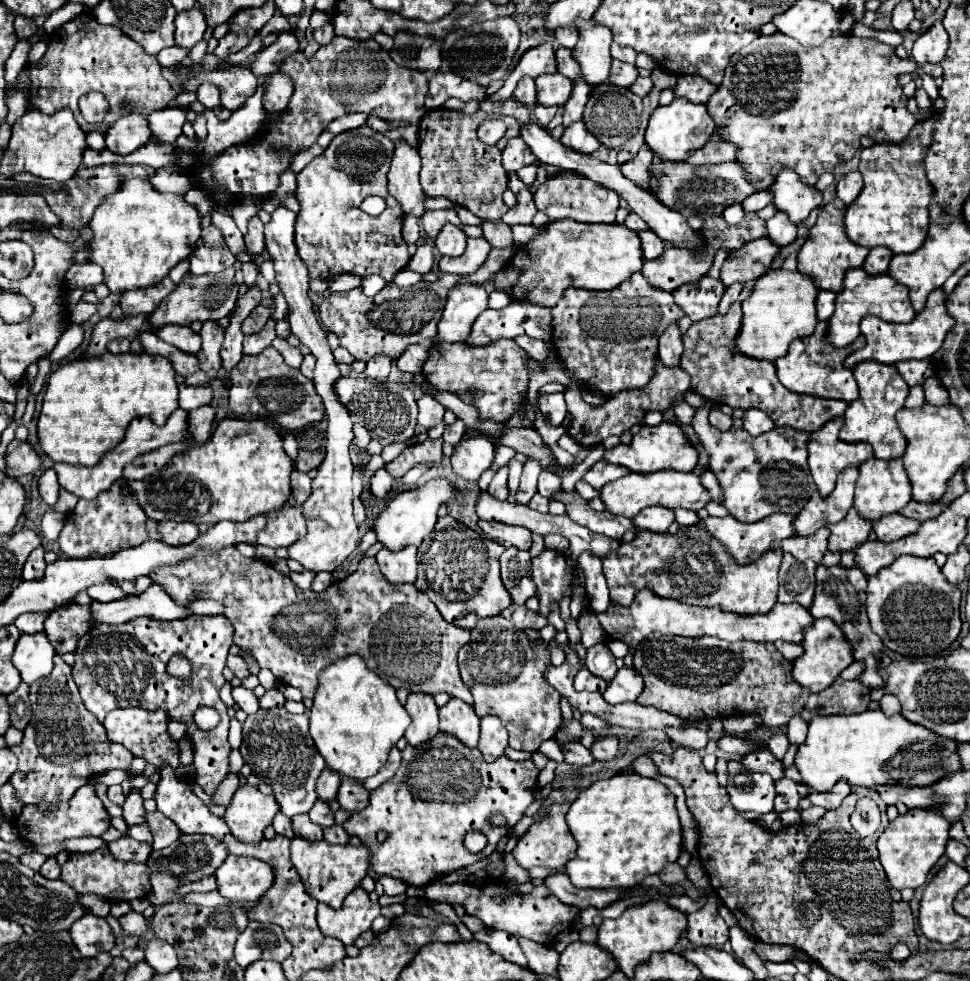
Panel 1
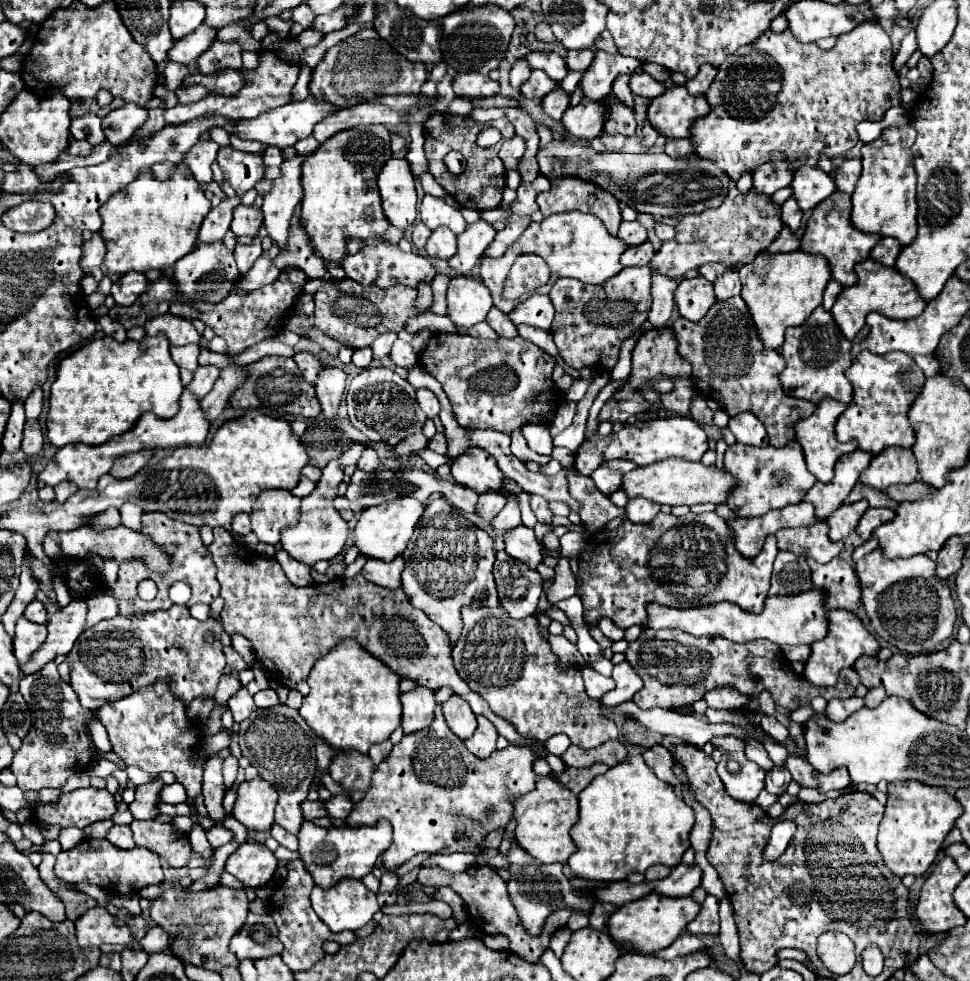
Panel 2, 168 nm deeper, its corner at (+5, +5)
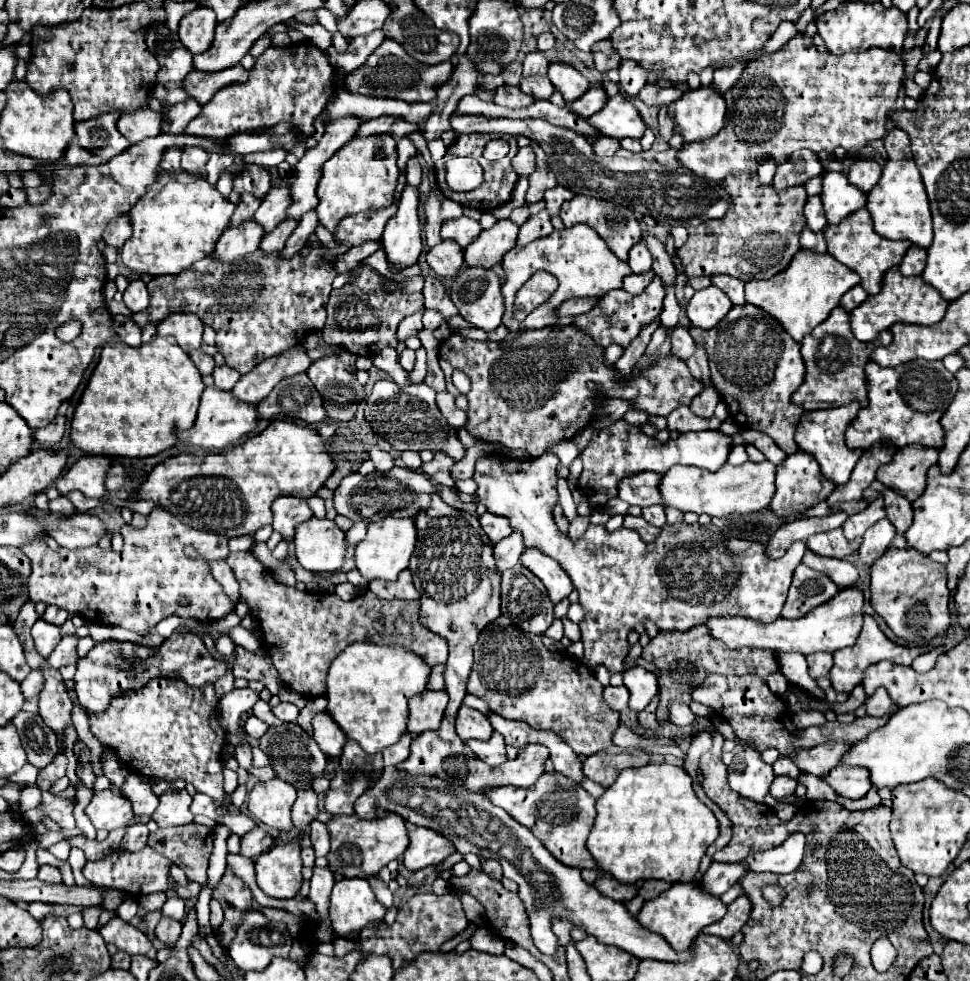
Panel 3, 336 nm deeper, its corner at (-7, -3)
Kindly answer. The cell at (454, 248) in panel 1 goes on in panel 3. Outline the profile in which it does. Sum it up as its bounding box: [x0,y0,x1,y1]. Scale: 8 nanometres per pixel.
[427,241,463,277]

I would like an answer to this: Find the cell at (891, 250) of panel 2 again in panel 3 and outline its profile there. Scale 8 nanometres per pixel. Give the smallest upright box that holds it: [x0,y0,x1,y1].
[899,247,927,277]

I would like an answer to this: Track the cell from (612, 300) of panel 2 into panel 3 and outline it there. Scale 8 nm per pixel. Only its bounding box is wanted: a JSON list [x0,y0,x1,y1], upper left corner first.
[573,277,665,349]

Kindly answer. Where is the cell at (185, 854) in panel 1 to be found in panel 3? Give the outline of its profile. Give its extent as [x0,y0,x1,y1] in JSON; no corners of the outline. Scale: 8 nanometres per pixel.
[241,831,273,857]

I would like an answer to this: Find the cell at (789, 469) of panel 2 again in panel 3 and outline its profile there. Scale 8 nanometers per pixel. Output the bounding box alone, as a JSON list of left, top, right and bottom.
[767,451,835,521]

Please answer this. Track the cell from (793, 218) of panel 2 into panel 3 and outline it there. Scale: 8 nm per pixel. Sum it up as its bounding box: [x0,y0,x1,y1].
[805,195,827,233]

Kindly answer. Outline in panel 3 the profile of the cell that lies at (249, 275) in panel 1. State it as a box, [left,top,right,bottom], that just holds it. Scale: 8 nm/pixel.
[259,221,297,255]

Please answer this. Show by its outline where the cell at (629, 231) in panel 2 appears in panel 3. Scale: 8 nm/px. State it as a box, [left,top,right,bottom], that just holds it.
[629,239,653,273]

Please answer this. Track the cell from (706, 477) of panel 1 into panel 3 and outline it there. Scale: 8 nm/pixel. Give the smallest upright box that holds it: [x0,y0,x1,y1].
[727,445,747,465]

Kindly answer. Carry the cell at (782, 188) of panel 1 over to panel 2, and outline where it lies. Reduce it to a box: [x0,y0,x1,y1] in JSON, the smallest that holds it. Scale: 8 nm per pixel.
[791,165,837,211]

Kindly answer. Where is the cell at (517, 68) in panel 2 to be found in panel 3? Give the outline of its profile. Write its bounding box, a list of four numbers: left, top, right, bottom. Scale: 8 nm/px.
[523,53,549,75]

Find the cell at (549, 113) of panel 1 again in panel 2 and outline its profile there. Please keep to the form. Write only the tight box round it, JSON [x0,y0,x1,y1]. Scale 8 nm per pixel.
[541,87,571,119]

